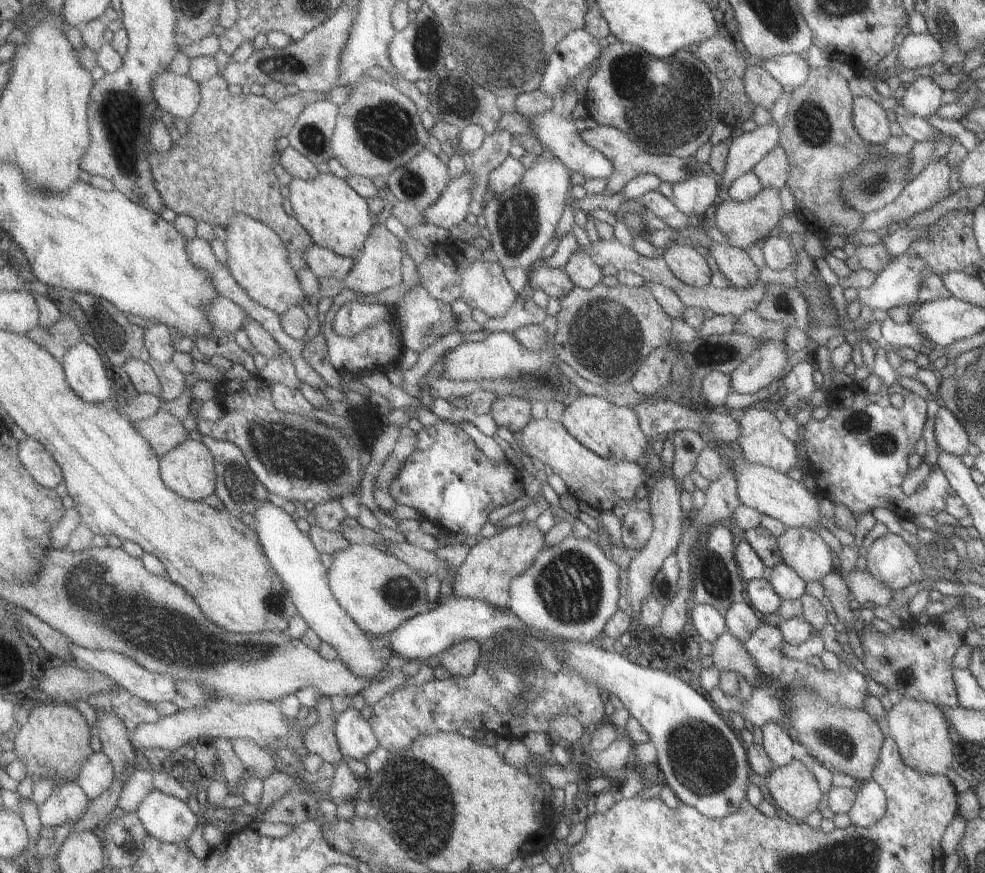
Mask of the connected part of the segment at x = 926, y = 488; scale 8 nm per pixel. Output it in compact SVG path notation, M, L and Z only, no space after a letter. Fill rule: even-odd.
M895 382L888 387L888 396L882 396L880 391L876 394L867 393L858 385L857 388L854 385L842 386L840 392L836 396L832 396L826 403L830 404L828 416L821 421L810 418L805 425L803 435L809 456L809 473L815 480L819 492L832 503L845 504L856 520L859 515L880 510L880 507L893 511L902 520L912 519L921 514L934 516L939 511L948 512L950 516L954 516L958 520L969 514L968 507L950 486L937 463L931 466L928 478L924 480L918 490L907 498L902 492L902 481L910 471L908 456L915 452L915 444L922 437L922 430L926 424L926 400L924 398ZM894 392L900 393L904 399L902 406L898 406L898 408L890 403L889 398Z

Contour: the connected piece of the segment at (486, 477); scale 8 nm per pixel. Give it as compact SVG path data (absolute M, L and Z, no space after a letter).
M438 420L435 425L424 427L418 433L414 452L405 460L399 473L390 485L390 492L398 505L415 508L424 519L446 526L451 535L464 533L478 536L488 520L490 512L524 496L522 472L510 460L493 461L486 457L474 438L454 421Z

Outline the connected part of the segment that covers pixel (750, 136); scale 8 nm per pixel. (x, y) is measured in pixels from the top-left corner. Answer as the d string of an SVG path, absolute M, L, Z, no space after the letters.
M772 121L747 133L739 132L735 137L731 137L728 140L726 166L718 177L723 194L736 178L749 173L765 154L778 145L779 138L779 130Z

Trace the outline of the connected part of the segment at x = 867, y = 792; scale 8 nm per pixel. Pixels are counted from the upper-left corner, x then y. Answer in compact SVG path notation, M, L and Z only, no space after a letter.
M866 780L857 788L855 803L847 814L852 825L867 827L886 812L886 807L887 798L881 786L874 780Z

